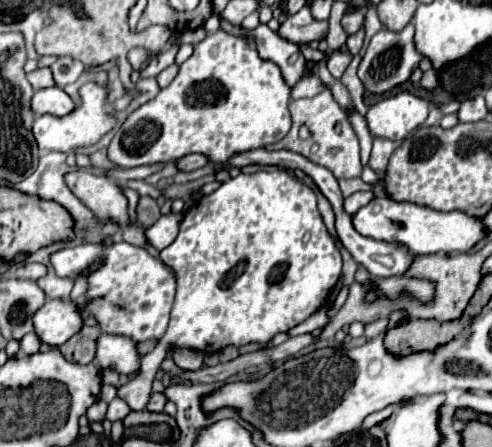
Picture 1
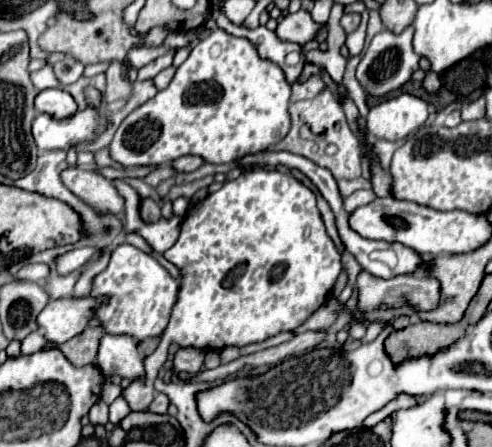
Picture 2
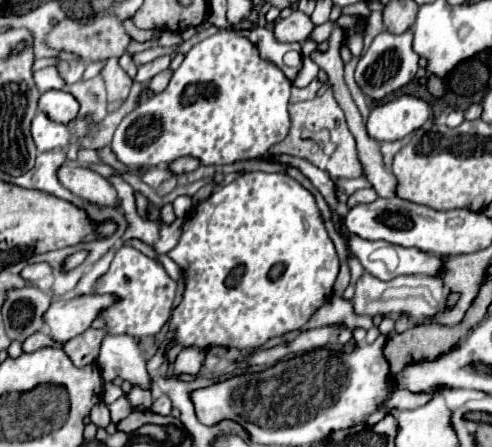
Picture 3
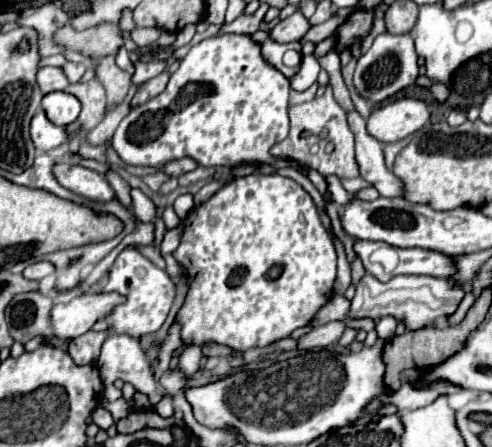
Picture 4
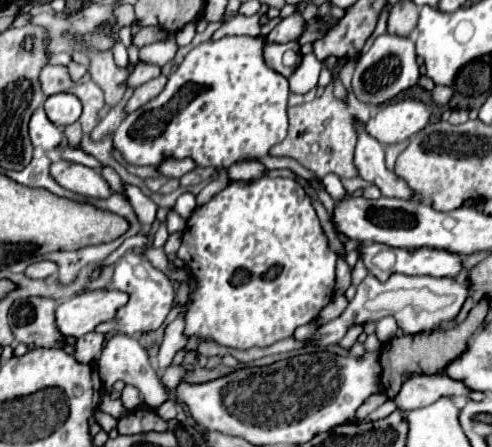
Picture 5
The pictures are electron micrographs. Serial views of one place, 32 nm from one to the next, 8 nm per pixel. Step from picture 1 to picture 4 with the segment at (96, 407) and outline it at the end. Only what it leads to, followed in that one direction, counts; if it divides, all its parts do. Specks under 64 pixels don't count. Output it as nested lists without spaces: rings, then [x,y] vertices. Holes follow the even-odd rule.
[[[100,406],[92,412],[92,420],[94,420],[102,430],[108,430],[110,426],[114,426],[114,424],[116,424],[116,422],[114,422],[114,418],[112,418],[104,408],[100,408]]]

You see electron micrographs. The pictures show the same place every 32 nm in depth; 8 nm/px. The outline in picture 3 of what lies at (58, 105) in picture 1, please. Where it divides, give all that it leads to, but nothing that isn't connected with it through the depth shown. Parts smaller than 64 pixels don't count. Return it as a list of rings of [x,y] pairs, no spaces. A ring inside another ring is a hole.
[[[64,90],[44,92],[40,96],[38,106],[52,122],[58,122],[58,124],[68,124],[68,122],[76,120],[76,116],[80,112],[78,100],[72,94],[64,92]]]

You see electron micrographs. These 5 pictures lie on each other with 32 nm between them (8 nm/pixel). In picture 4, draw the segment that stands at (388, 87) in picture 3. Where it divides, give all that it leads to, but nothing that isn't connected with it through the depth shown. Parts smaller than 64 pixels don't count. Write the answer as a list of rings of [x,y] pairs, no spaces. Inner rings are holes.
[[[384,32],[374,40],[372,48],[358,58],[358,66],[354,72],[354,88],[362,98],[370,100],[372,104],[380,104],[386,98],[400,92],[402,88],[412,86],[416,82],[416,78],[418,78],[416,60],[418,60],[418,56],[416,56],[414,40],[410,34],[394,36],[394,34]]]

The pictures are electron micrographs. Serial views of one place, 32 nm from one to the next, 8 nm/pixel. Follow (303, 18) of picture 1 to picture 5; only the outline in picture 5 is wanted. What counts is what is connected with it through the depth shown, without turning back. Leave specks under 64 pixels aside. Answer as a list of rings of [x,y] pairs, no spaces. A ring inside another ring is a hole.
[[[292,14],[292,16],[280,20],[280,22],[272,28],[272,32],[268,34],[266,42],[268,42],[268,44],[272,44],[272,42],[292,42],[292,40],[296,40],[296,38],[302,34],[302,30],[304,30],[304,20],[302,20],[302,16],[300,16],[300,14]]]

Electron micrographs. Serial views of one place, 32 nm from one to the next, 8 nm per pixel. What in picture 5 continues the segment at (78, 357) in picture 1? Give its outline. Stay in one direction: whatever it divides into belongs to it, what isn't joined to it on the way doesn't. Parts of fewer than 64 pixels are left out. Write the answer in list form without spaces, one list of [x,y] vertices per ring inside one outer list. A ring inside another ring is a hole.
[[[90,332],[86,336],[82,336],[76,344],[76,352],[74,352],[74,358],[80,360],[82,364],[90,364],[90,362],[96,362],[100,358],[100,348],[102,348],[102,342],[104,342],[106,334],[96,334],[96,332]]]

